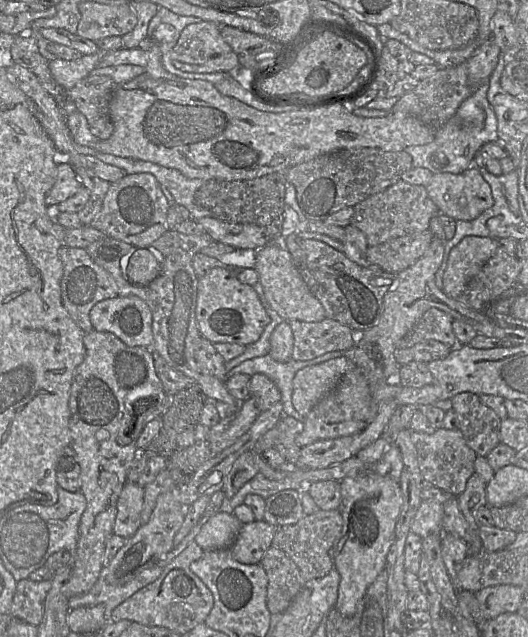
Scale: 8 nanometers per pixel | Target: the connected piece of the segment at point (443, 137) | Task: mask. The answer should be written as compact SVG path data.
M489 80L458 108L456 114L443 126L436 129L432 142L425 145L409 146L403 149L412 157L413 167L421 167L435 173L459 174L473 164L473 159L481 147L489 142L497 142L497 118L487 100Z

